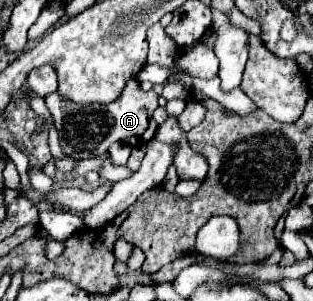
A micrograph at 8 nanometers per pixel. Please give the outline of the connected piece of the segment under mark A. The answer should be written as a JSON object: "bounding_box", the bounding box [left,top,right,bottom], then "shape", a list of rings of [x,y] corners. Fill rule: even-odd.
{"bounding_box":[45,80,159,160],"shape":[[[129,80],[125,92],[121,92],[121,98],[107,106],[97,106],[97,104],[79,106],[69,100],[61,100],[61,96],[57,94],[47,96],[45,102],[49,112],[53,114],[63,152],[73,160],[81,160],[107,152],[113,142],[127,142],[131,146],[147,144],[159,128],[157,122],[153,120],[153,112],[159,106],[157,98],[159,96],[153,90],[145,92],[139,88],[137,80]]]}

